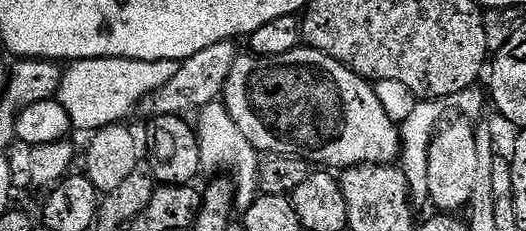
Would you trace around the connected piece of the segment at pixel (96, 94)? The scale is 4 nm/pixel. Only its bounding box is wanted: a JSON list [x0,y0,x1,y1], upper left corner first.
[59,57,179,131]

